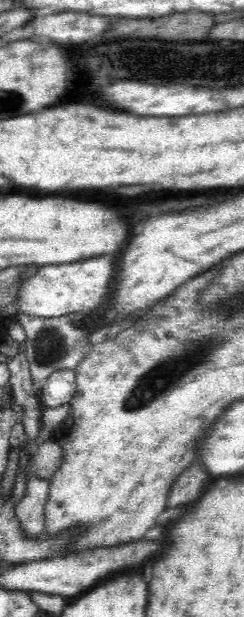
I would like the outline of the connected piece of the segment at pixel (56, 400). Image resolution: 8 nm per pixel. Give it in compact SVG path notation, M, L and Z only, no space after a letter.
M65 369L53 372L39 391L42 404L47 407L59 408L70 404L77 394L74 370Z

